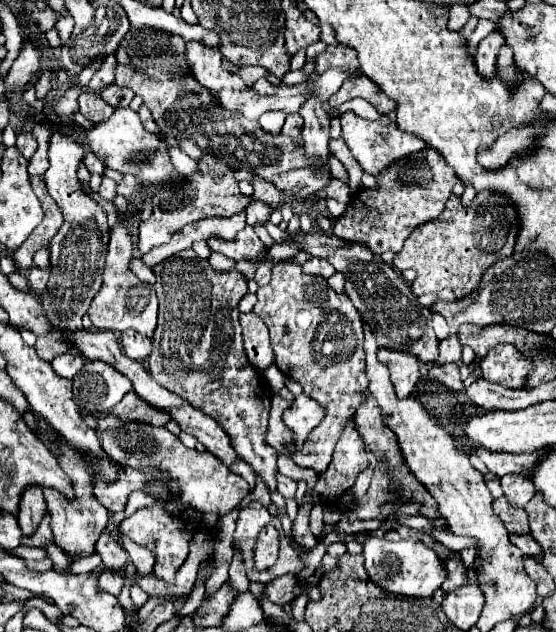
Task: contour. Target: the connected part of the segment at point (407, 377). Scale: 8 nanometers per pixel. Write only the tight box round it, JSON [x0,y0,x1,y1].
[378,348,420,398]

